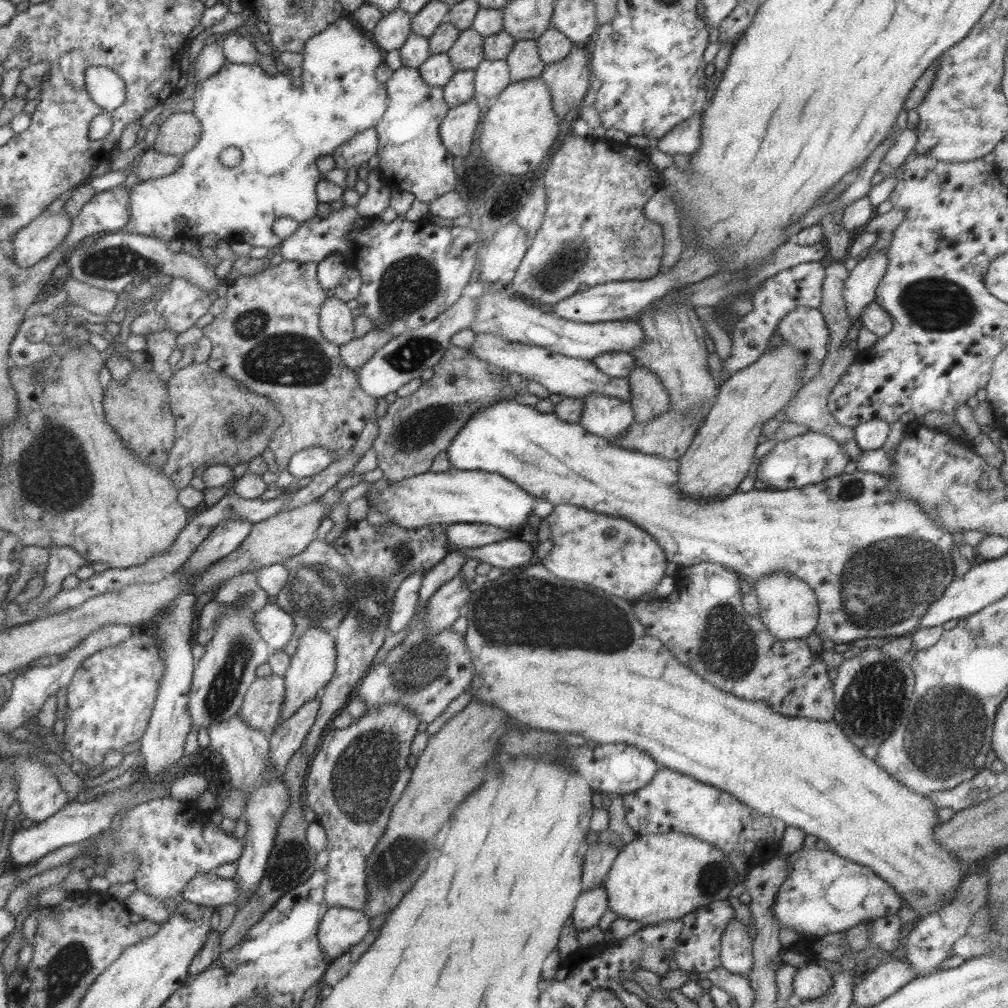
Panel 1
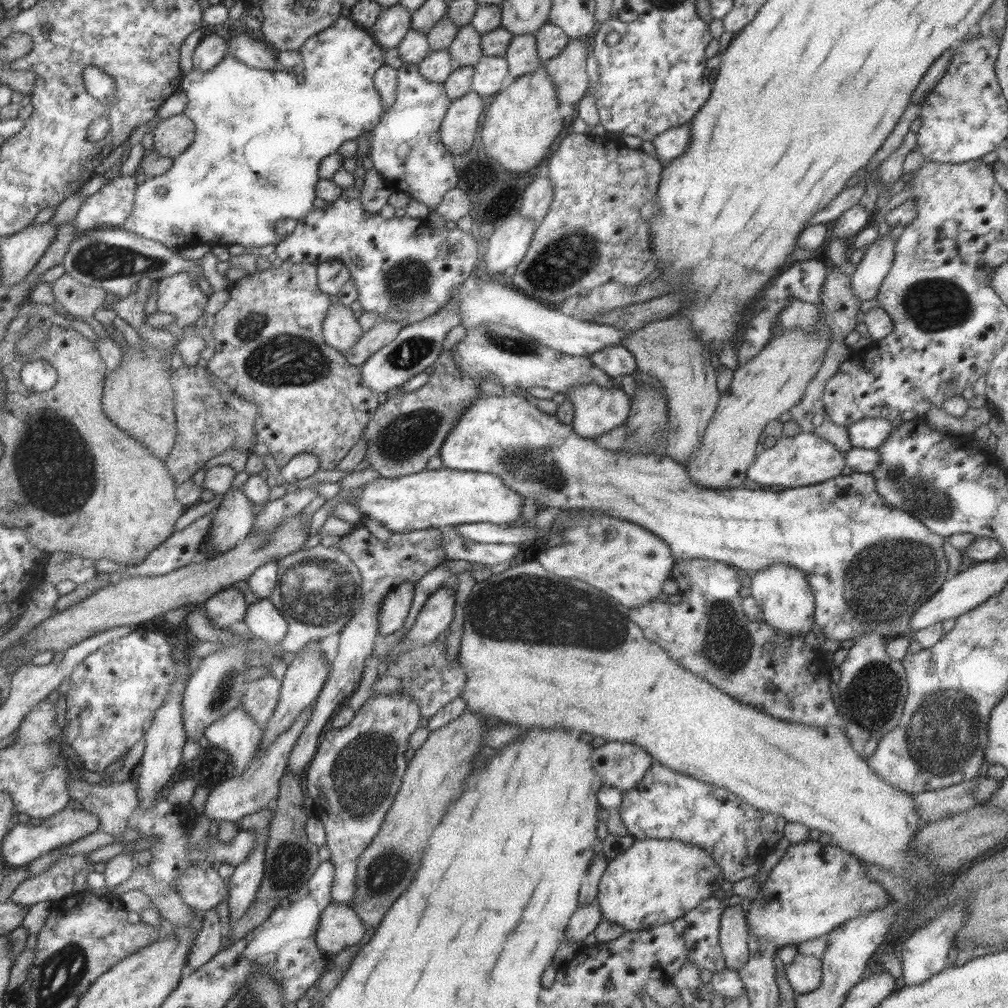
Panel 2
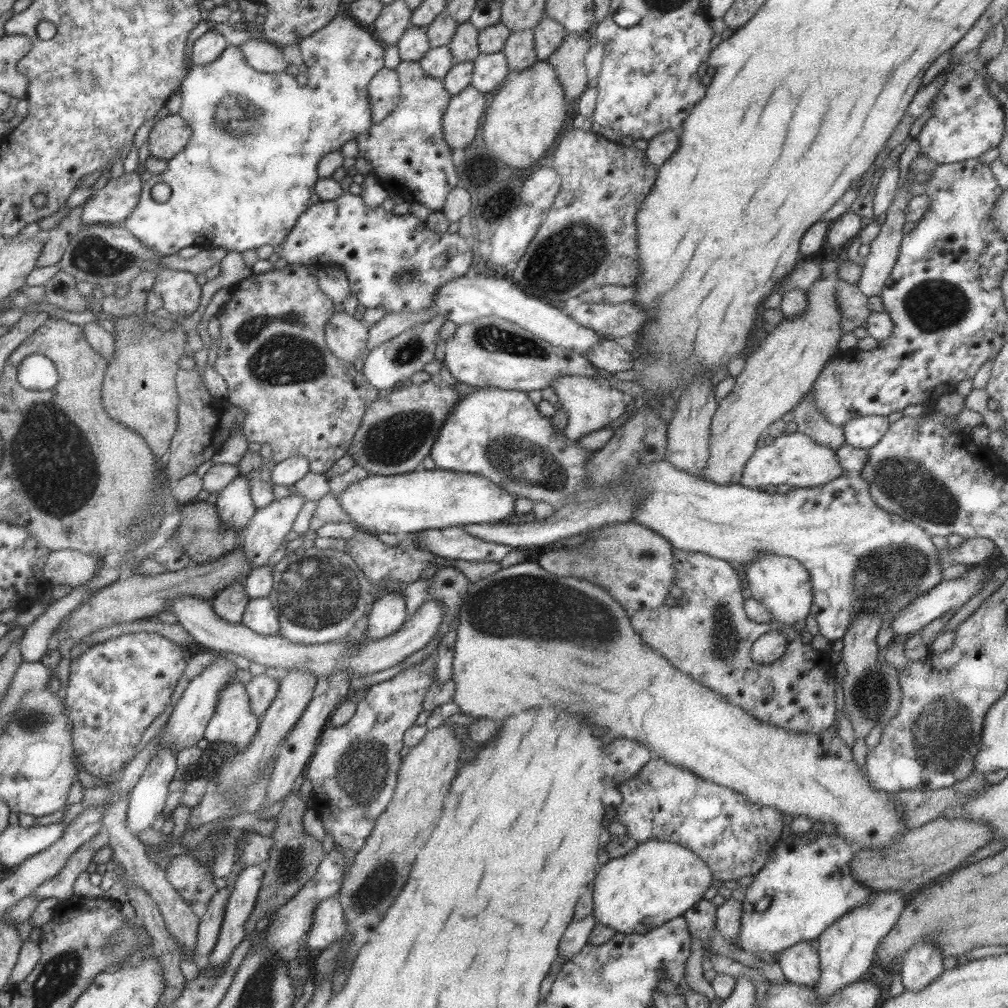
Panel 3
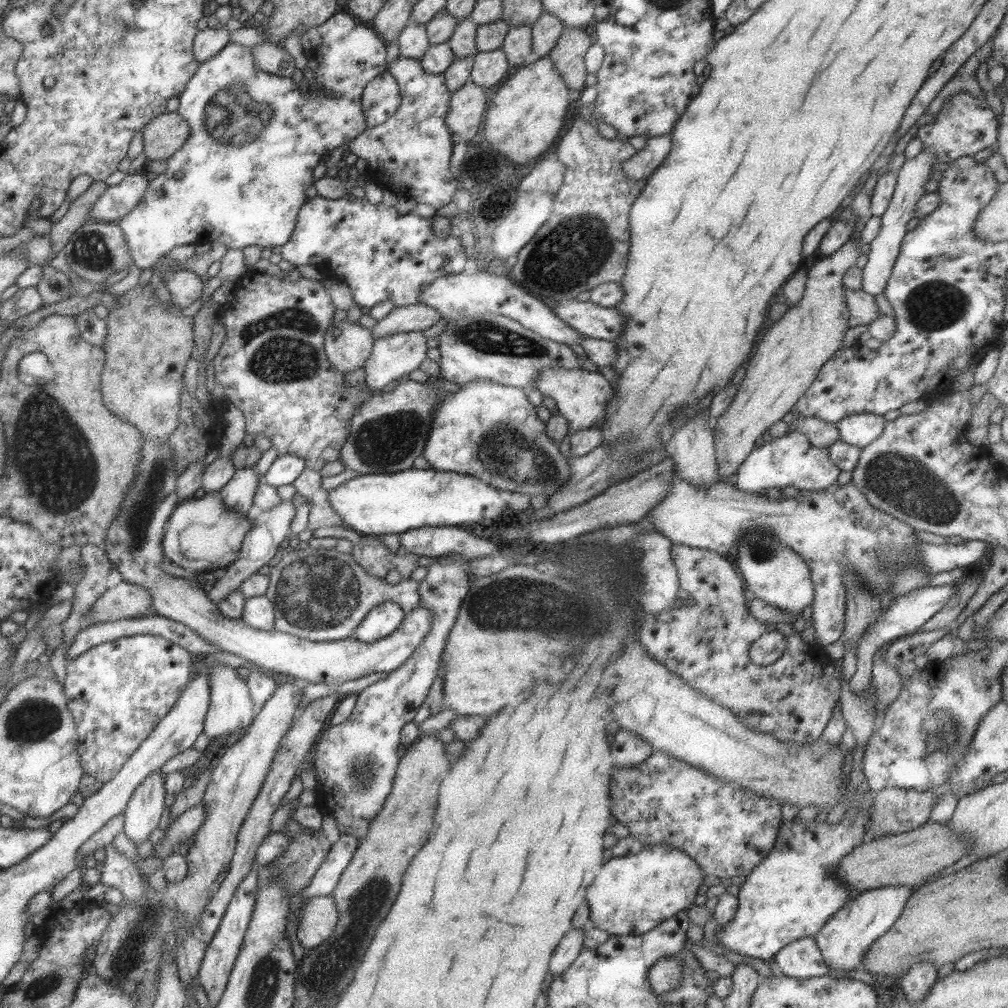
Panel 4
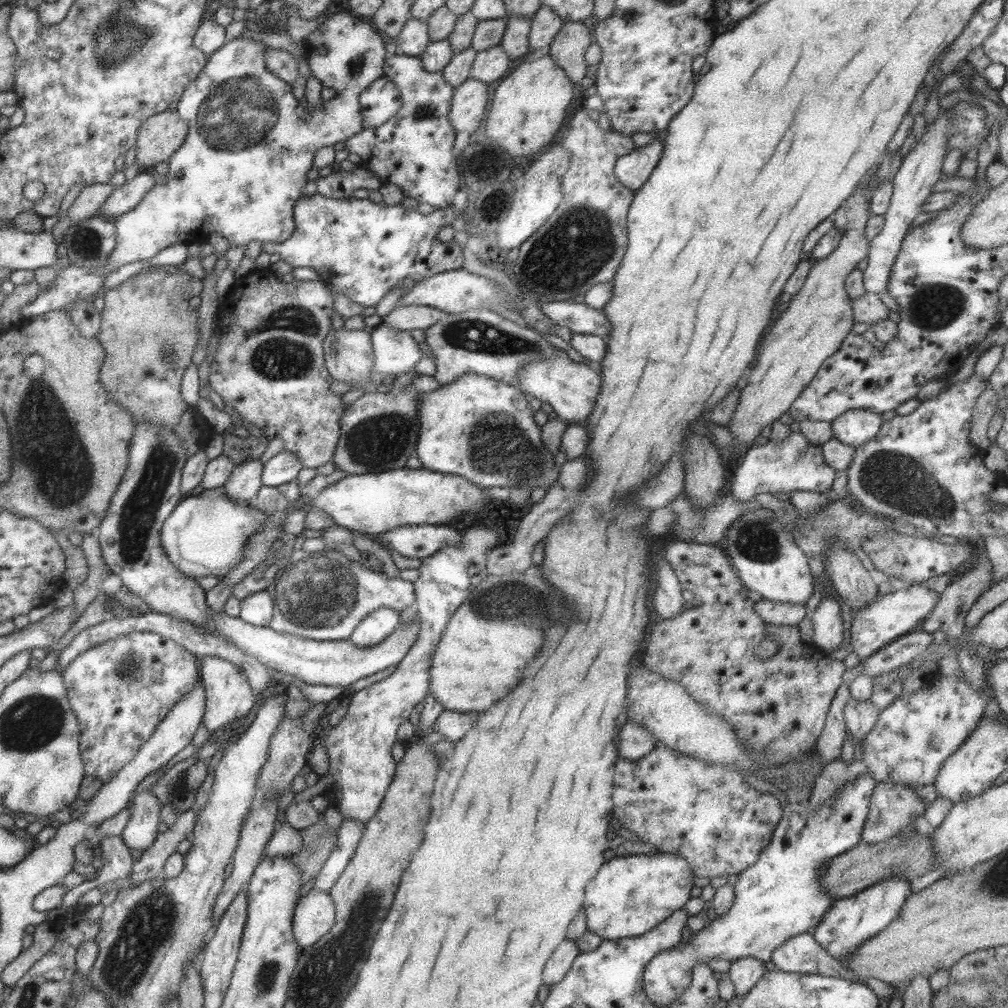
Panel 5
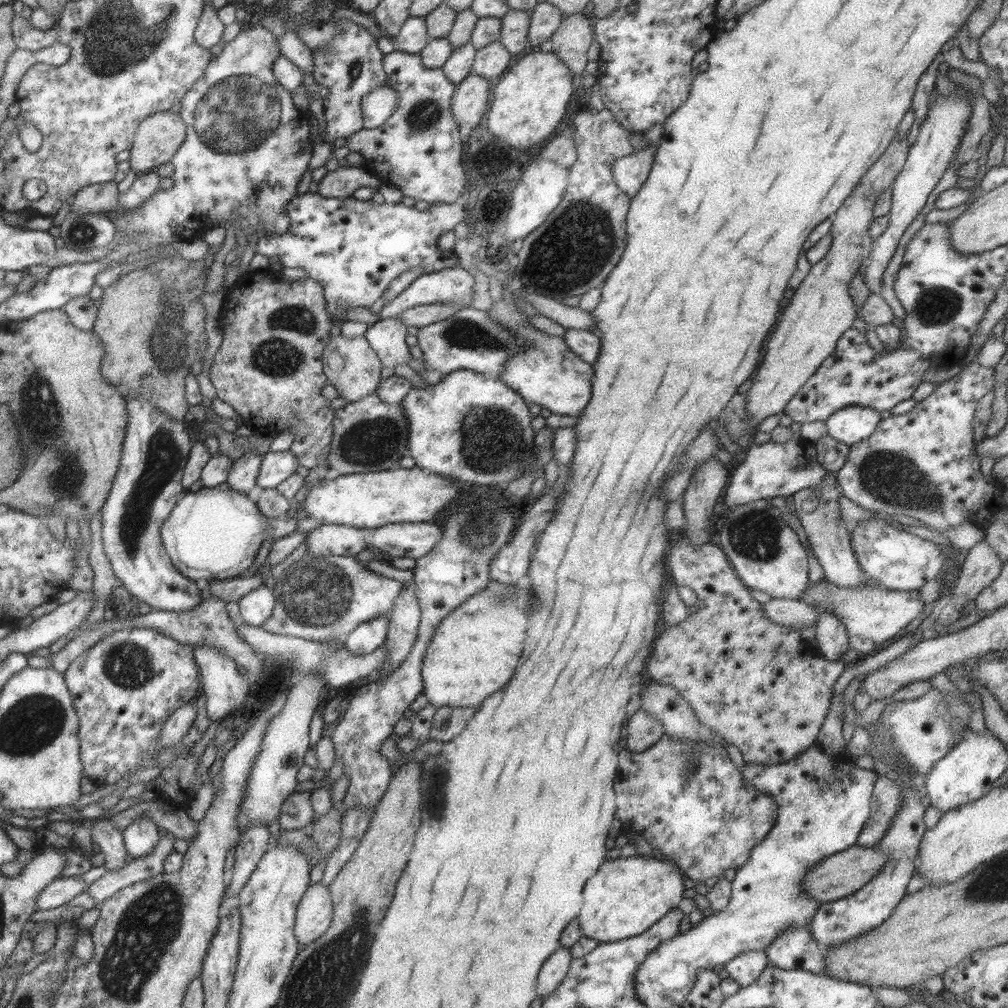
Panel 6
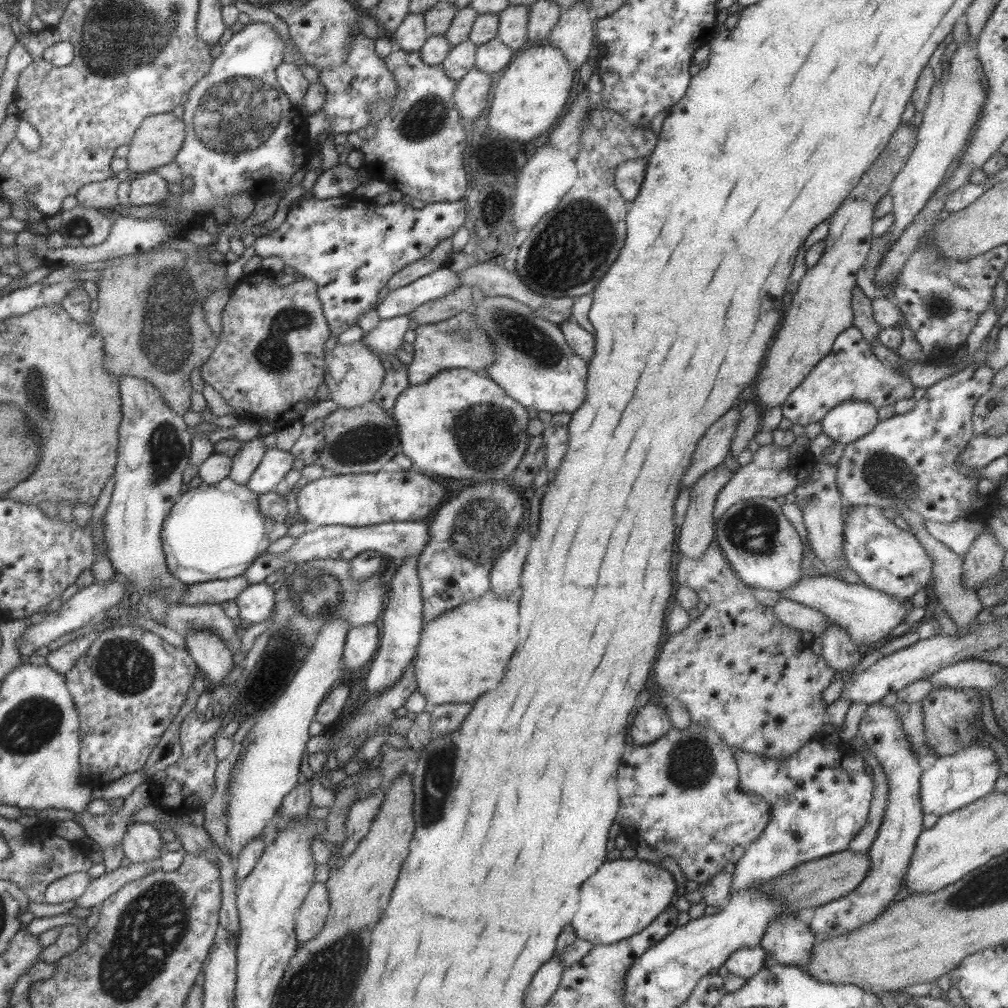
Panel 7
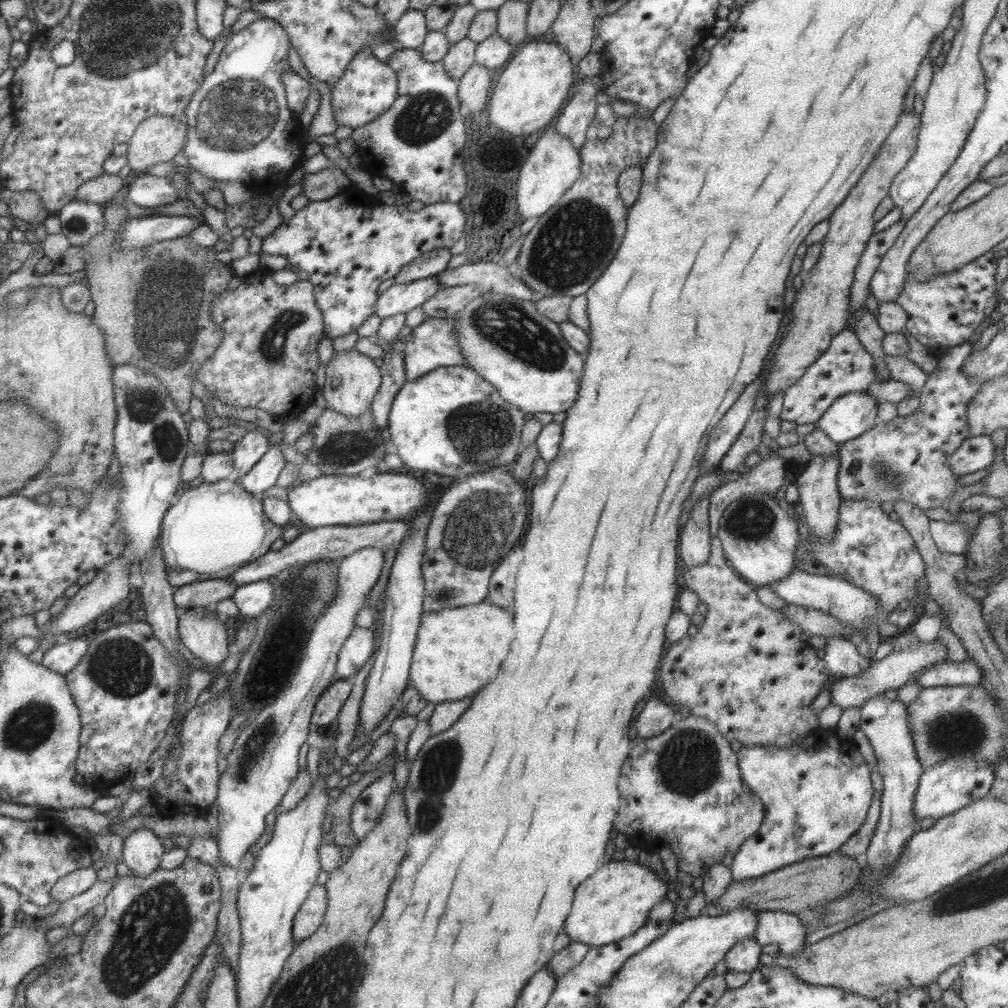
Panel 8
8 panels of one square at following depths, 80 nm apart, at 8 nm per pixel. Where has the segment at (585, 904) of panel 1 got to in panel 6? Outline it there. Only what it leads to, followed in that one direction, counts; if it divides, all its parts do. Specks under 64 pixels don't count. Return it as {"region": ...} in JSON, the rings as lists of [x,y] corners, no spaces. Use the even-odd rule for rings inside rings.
{"region":[[[559,947],[554,950],[539,969],[538,980],[535,981],[534,993],[541,999],[551,994],[563,980],[568,971],[571,958],[568,948]]]}

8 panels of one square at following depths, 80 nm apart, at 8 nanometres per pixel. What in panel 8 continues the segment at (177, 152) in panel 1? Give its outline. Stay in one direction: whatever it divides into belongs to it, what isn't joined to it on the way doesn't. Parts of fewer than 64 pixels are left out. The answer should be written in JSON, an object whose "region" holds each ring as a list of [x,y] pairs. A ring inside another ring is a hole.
{"region":[[[151,116],[138,124],[128,144],[127,165],[134,175],[169,165],[185,145],[182,119]]]}

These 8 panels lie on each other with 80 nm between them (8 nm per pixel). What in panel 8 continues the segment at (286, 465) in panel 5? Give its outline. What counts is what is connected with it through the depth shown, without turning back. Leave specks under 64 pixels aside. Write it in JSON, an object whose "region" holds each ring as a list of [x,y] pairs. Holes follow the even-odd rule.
{"region":[[[270,445],[263,456],[244,475],[236,475],[236,480],[245,492],[258,496],[276,484],[285,463],[286,460],[282,457],[278,445]]]}

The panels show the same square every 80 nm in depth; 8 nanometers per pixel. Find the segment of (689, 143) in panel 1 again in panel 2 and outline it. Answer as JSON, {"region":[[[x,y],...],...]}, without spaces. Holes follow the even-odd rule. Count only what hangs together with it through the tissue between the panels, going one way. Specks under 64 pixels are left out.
{"region":[[[687,122],[685,125],[669,128],[654,136],[650,142],[655,149],[655,159],[663,163],[663,161],[671,161],[681,156],[687,150],[689,140],[691,140],[690,128]]]}

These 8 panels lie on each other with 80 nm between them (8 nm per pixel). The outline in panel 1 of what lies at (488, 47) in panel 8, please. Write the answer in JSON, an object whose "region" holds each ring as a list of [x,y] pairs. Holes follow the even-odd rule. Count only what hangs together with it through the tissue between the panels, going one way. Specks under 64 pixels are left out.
{"region":[[[484,58],[473,72],[475,95],[483,95],[488,101],[495,99],[510,84],[505,59]]]}

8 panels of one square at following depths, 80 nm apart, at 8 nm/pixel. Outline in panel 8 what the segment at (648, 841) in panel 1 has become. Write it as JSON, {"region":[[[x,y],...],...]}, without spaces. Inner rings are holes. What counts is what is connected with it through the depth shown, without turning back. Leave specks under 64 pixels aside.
{"region":[[[626,859],[607,862],[603,868],[599,868],[593,876],[589,876],[585,882],[581,882],[575,888],[575,898],[569,910],[569,916],[563,922],[563,932],[569,937],[570,942],[581,942],[590,947],[599,947],[604,944],[616,943],[618,940],[631,936],[641,925],[645,924],[649,909],[661,899],[665,899],[666,888],[671,888],[665,884],[649,869],[643,865],[633,864],[633,861]]]}

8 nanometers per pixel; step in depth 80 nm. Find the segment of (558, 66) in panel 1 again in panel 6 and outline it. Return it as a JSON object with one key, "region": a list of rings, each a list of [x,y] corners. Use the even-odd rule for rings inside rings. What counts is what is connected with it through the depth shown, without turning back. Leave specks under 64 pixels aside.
{"region":[[[589,12],[563,16],[555,32],[549,37],[551,52],[567,65],[571,76],[584,73],[585,64],[588,62],[586,52],[594,41],[588,16]]]}

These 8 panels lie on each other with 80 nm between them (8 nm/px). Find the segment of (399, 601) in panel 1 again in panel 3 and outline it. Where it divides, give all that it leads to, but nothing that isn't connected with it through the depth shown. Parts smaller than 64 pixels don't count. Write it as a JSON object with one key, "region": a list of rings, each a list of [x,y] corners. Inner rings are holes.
{"region":[[[399,590],[386,593],[373,602],[366,614],[365,639],[381,639],[396,632],[407,619],[405,599]]]}

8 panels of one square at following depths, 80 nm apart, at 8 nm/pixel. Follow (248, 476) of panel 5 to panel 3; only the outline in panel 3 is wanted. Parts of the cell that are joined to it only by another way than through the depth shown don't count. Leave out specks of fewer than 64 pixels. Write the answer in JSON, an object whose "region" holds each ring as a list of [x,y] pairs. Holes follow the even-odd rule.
{"region":[[[238,474],[217,494],[214,500],[216,513],[224,527],[229,527],[237,534],[248,523],[256,511],[250,497],[249,475]]]}

